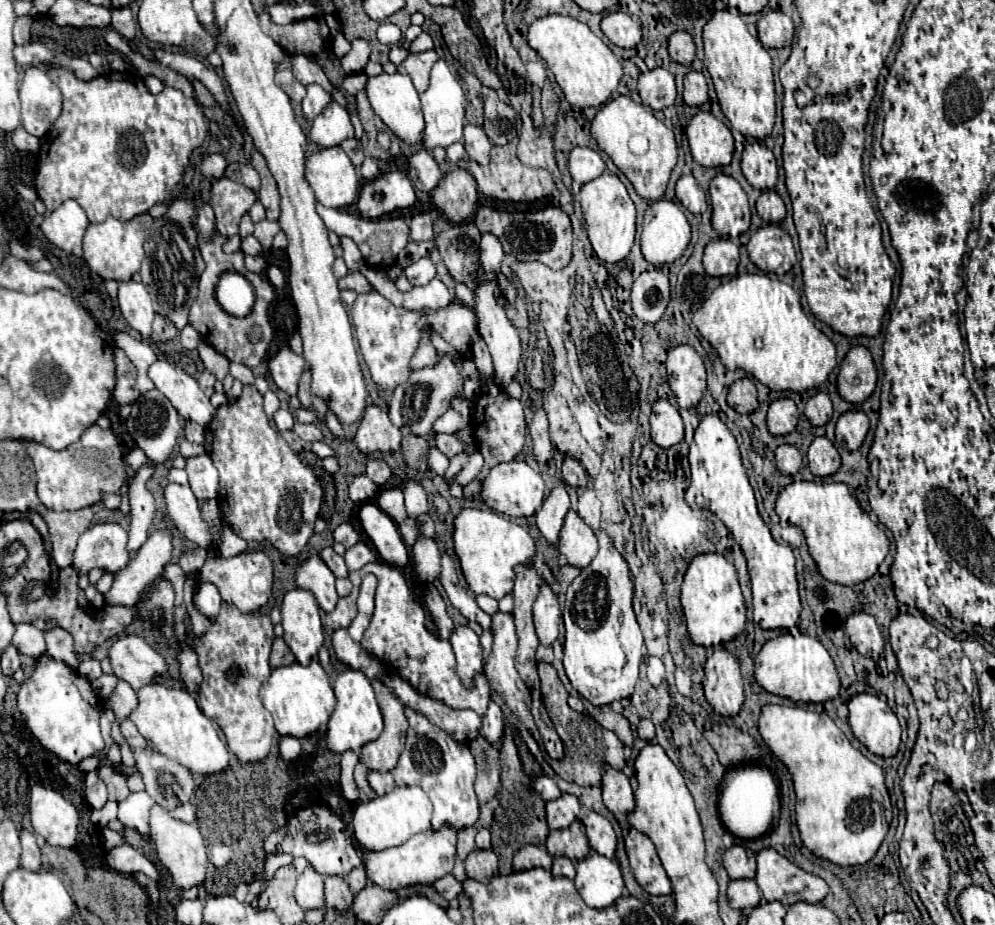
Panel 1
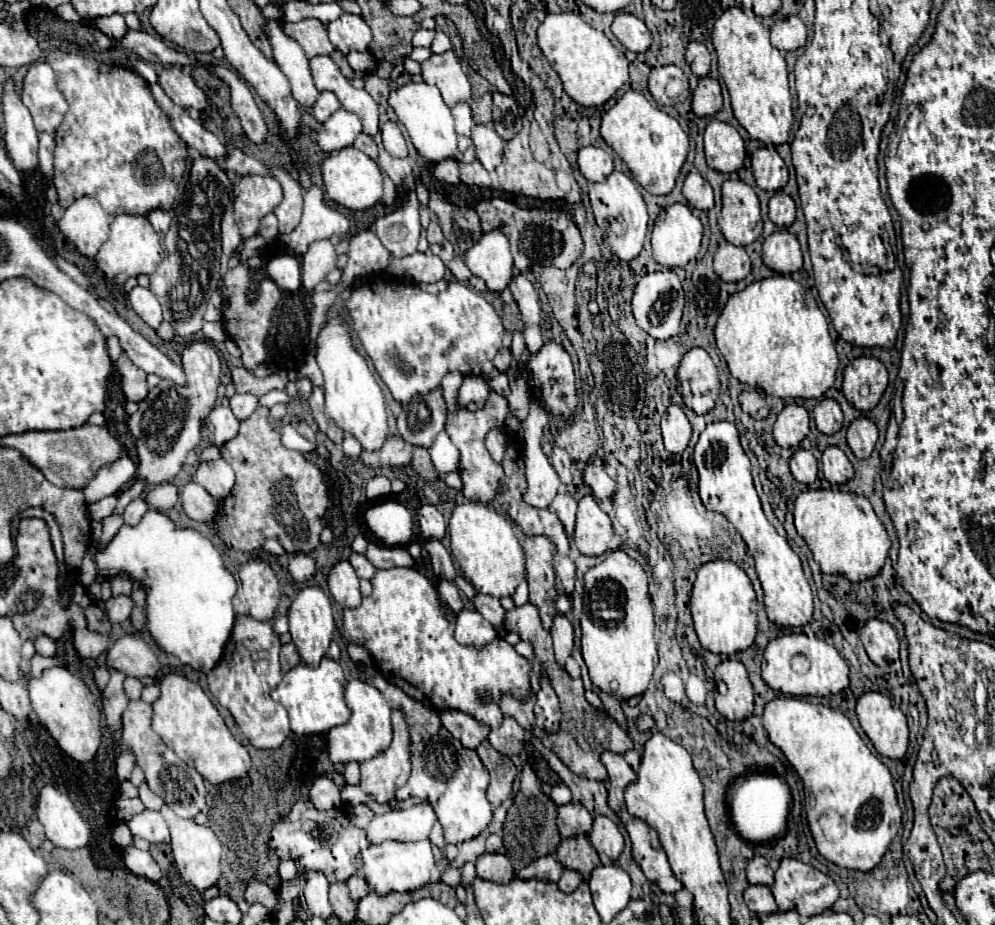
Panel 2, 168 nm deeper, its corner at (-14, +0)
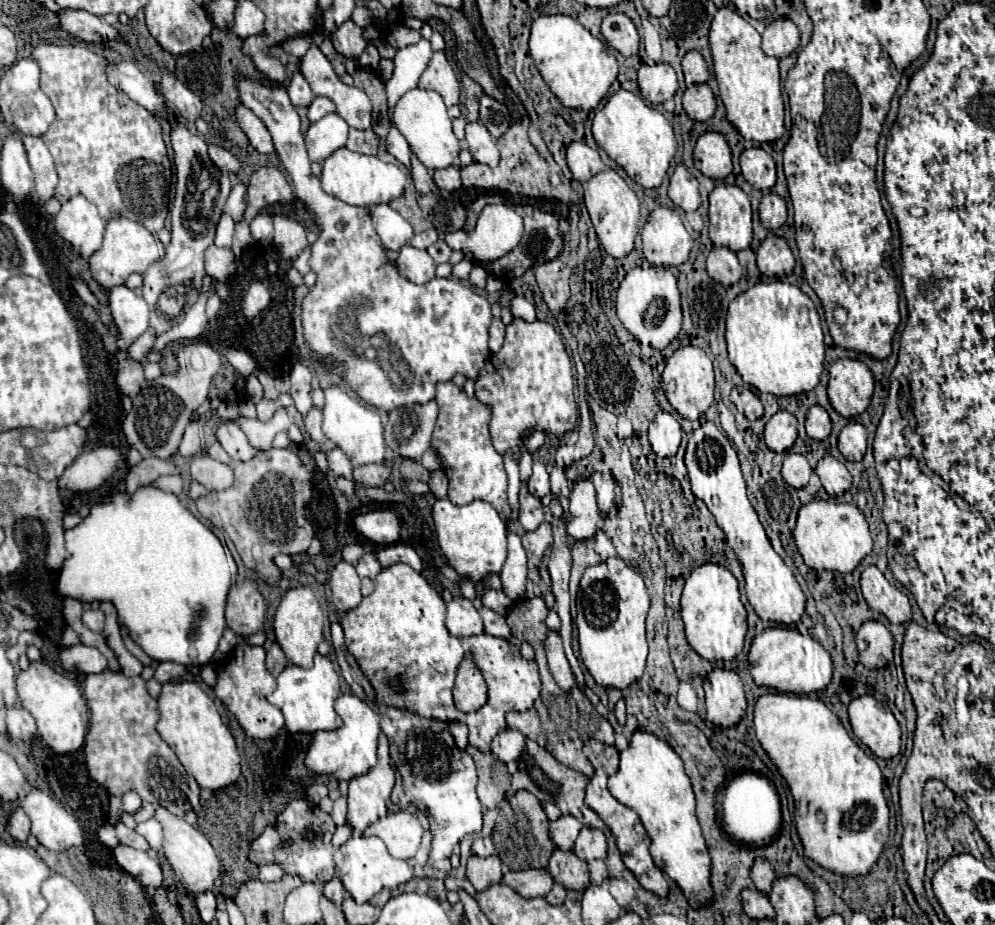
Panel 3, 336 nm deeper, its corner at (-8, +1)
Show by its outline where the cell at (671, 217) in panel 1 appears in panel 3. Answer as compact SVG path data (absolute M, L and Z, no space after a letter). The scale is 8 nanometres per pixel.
M658 207L650 213L642 229L644 257L652 265L682 265L688 261L692 237L682 225L680 215L670 207Z

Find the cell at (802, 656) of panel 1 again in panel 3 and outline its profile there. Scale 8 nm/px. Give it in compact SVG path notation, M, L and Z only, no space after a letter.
M772 627L756 635L748 653L750 673L760 687L772 687L780 693L806 695L812 691L822 691L832 681L834 663L830 653L812 637L804 637L798 629Z

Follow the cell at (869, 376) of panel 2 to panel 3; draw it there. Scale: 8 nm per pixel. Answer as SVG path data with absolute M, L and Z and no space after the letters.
M838 359L830 367L828 399L844 417L856 417L870 405L874 393L874 375L864 361Z

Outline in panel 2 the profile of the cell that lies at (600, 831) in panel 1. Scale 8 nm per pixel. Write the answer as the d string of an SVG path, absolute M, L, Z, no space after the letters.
M606 816L594 818L594 828L588 834L588 840L598 854L606 854L612 862L616 862L624 850L624 836L620 834L618 826Z

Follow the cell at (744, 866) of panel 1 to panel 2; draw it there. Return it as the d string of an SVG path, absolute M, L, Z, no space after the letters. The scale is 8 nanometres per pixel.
M754 856L752 860L748 860L746 874L748 874L750 884L762 884L762 886L774 884L774 872L772 872L768 860L762 856Z

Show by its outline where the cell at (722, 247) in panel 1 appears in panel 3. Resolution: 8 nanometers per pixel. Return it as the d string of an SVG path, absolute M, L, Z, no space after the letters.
M714 247L710 251L706 261L706 271L714 281L722 285L734 285L742 277L742 267L736 259L736 253L730 251L728 247Z

